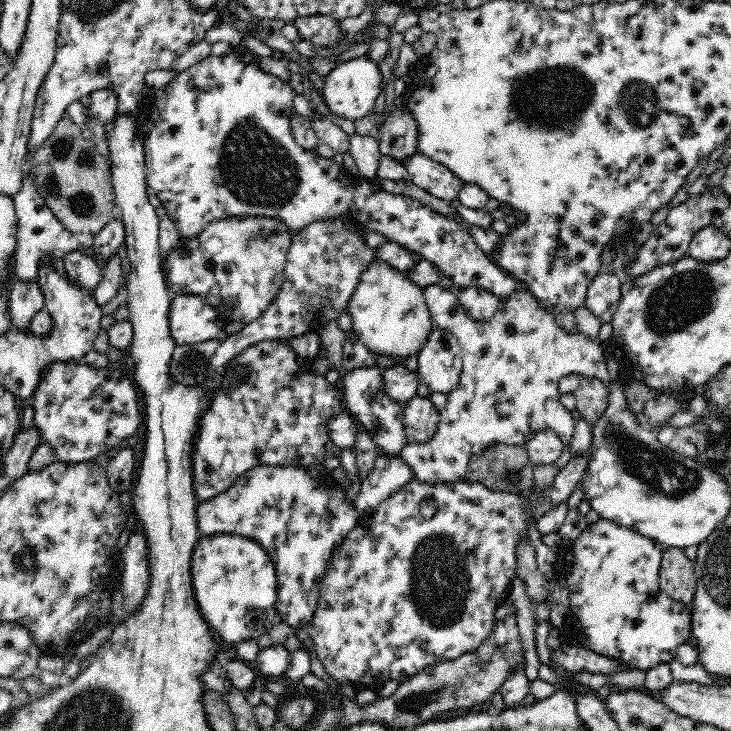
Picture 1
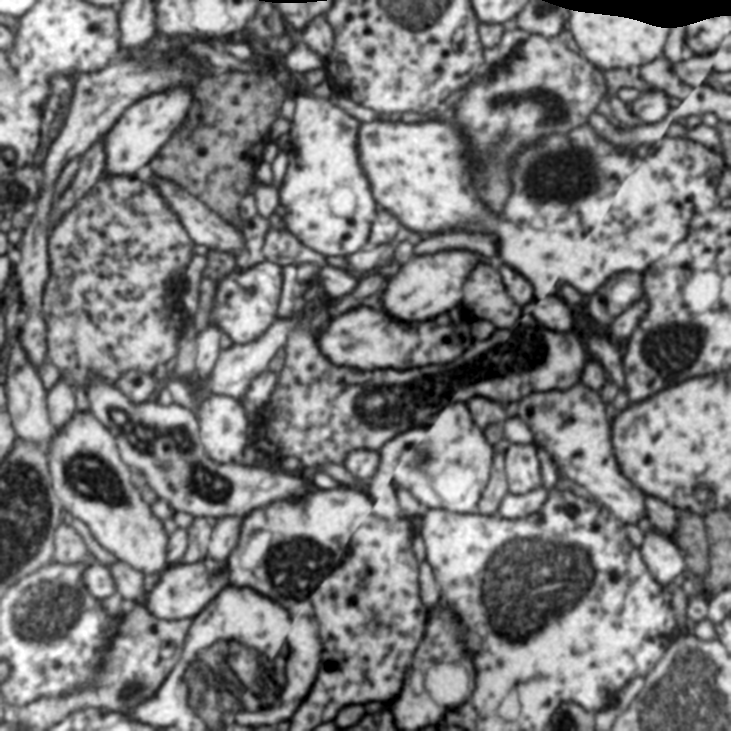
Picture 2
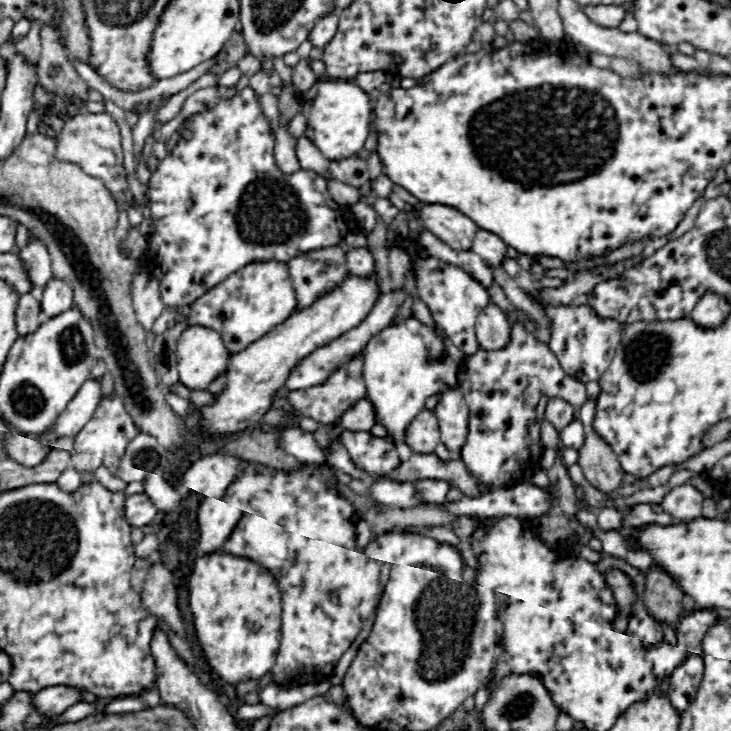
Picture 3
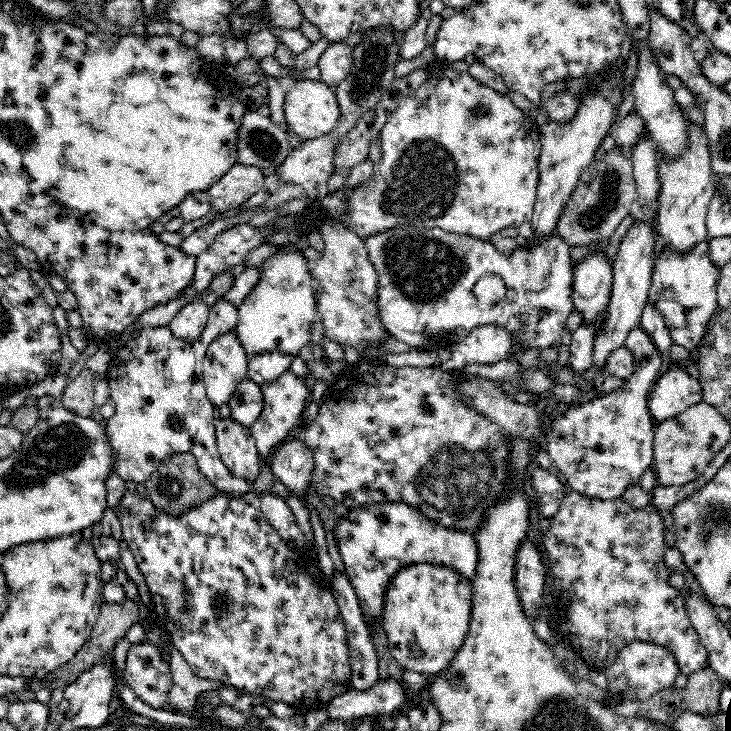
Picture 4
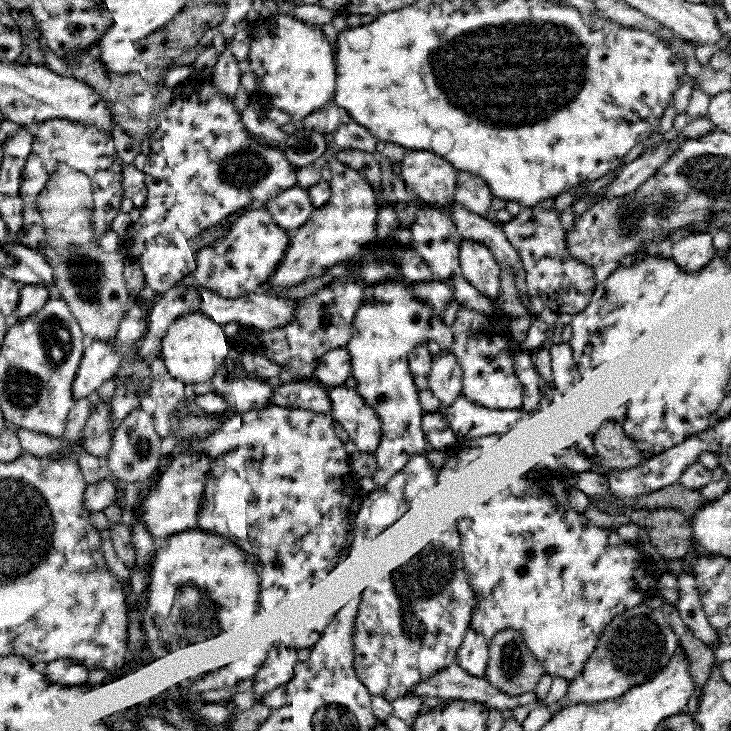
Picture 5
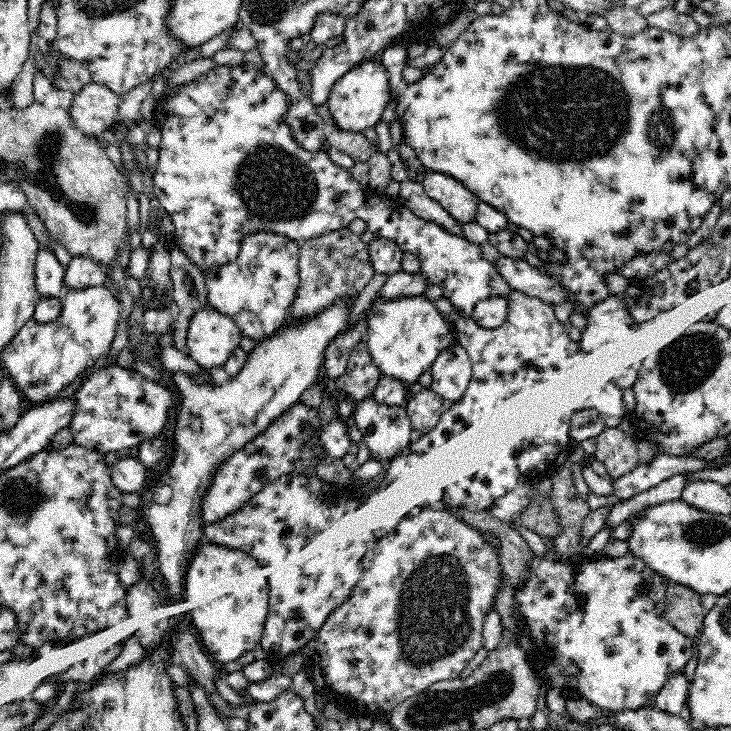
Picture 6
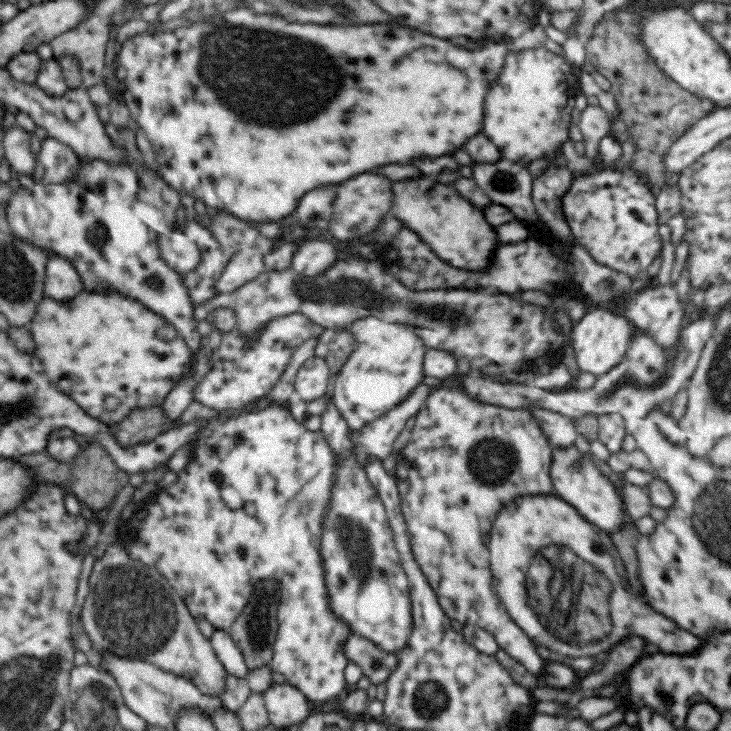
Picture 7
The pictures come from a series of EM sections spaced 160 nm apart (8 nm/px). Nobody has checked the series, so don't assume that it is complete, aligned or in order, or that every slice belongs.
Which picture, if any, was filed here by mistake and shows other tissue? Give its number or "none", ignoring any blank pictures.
none

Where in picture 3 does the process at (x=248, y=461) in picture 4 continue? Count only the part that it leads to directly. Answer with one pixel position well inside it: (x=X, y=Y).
(x=424, y=435)

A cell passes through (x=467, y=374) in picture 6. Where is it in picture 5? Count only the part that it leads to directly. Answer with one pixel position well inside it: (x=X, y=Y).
(x=446, y=378)

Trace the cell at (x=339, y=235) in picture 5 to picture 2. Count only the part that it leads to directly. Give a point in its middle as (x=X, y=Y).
(x=430, y=283)

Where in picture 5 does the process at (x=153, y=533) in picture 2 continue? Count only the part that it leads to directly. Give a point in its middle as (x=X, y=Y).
(x=34, y=376)

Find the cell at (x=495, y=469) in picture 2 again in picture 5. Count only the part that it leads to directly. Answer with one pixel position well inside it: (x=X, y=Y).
(x=416, y=603)

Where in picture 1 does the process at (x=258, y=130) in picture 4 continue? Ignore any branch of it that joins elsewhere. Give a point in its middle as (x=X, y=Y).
(x=398, y=137)

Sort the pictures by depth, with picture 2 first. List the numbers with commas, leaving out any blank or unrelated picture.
2, 7, 5, 3, 6, 1, 4

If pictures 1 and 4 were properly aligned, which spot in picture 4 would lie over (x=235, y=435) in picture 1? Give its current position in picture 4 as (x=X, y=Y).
(x=423, y=458)

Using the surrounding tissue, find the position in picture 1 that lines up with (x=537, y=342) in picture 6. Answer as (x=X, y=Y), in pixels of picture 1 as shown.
(x=526, y=326)

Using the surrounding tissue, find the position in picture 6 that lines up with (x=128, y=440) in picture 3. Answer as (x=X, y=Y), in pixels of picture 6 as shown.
(x=141, y=426)

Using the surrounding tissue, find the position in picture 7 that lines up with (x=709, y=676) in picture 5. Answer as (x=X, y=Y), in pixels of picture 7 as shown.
(x=55, y=636)

